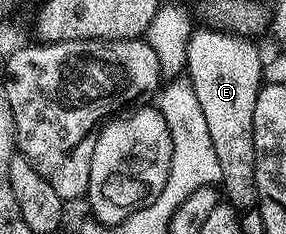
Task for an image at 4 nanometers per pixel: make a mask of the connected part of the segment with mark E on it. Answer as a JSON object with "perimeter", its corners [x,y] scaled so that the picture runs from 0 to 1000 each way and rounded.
{"perimeter":[[[689,115],[657,162],[657,282],[650,333],[668,350],[678,402],[692,402],[692,440],[706,449],[706,491],[734,551],[734,594],[762,654],[762,709],[776,709],[769,786],[790,833],[794,868],[832,897],[857,897],[899,868],[895,850],[895,645],[888,641],[888,453],[916,372],[916,329],[930,286],[909,261],[909,222],[864,154],[836,154],[808,128],[766,115]]]}

